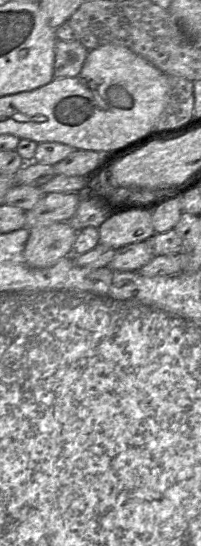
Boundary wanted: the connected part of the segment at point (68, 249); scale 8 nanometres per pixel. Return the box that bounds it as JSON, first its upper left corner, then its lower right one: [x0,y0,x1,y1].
[23,222,77,268]

